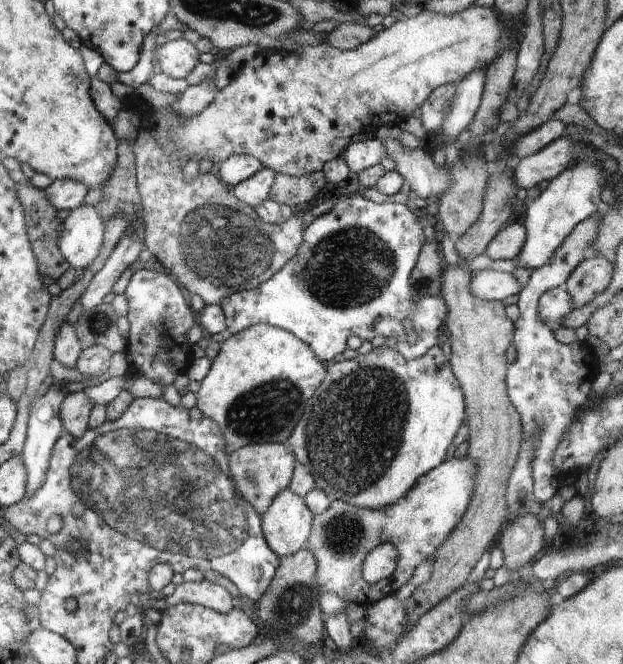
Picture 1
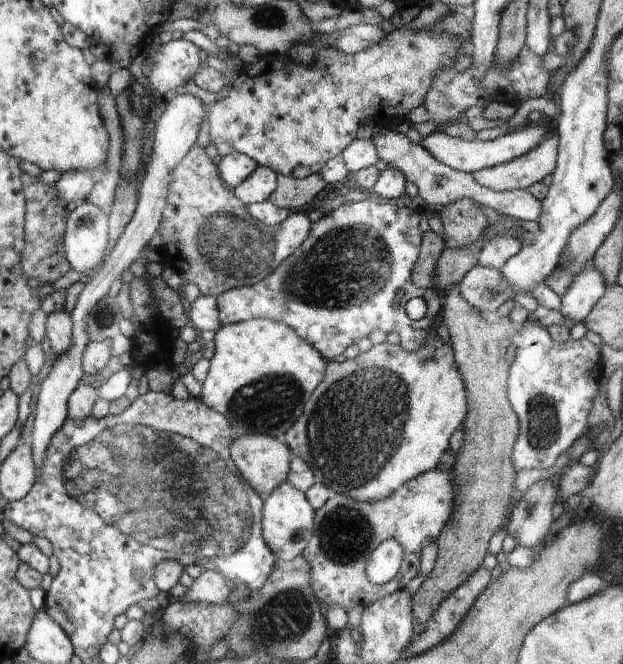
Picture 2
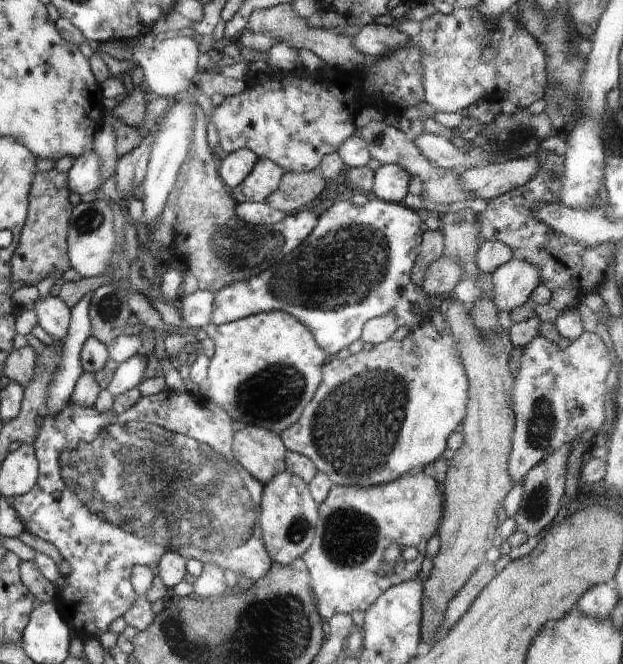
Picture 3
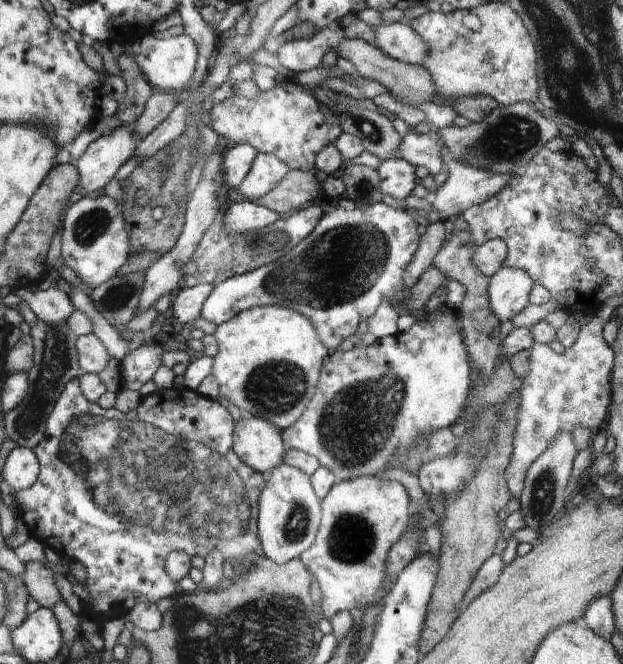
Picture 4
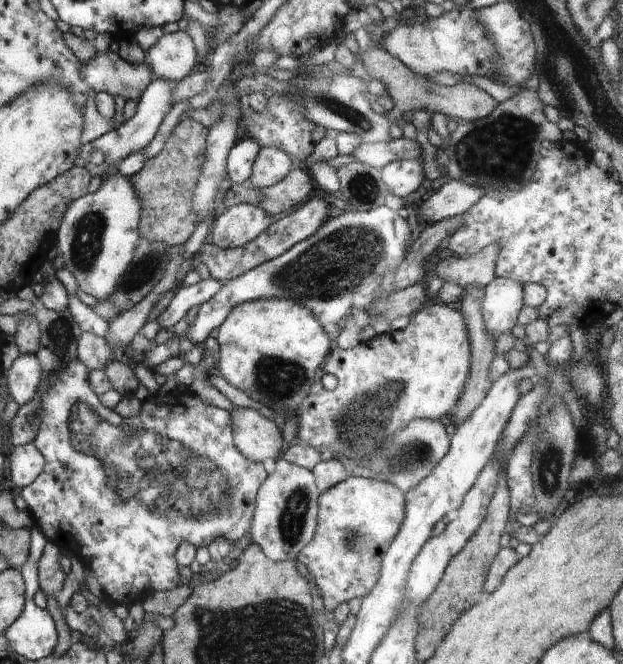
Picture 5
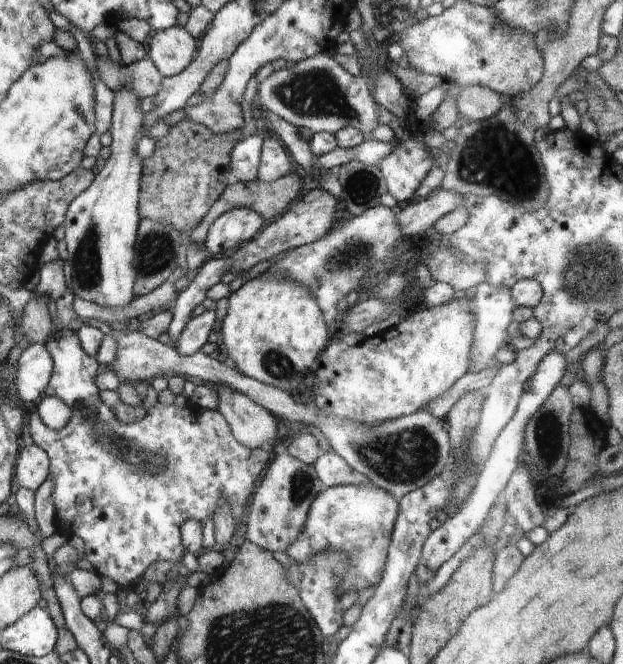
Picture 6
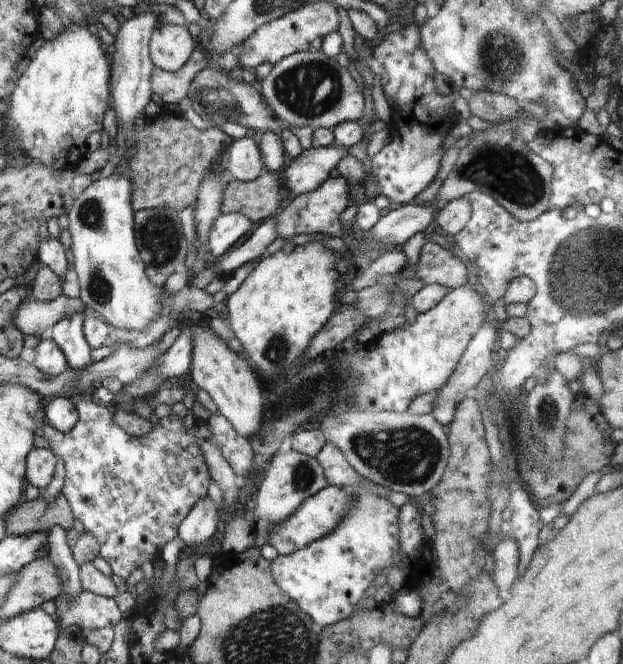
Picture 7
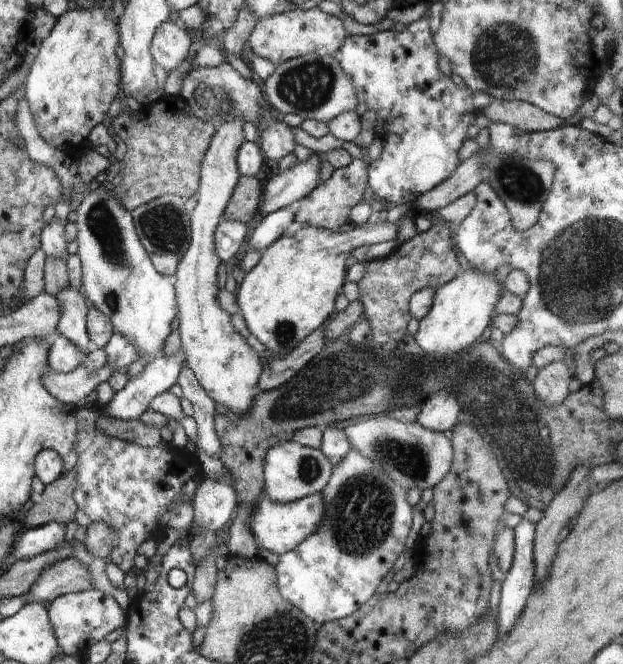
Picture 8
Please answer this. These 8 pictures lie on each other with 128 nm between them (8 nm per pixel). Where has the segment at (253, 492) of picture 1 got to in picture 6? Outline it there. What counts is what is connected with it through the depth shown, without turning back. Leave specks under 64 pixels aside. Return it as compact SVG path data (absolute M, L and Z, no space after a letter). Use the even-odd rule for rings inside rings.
M216 384L216 388L219 396L217 409L229 424L233 437L249 449L258 449L262 444L274 447L279 419L248 395L226 385Z

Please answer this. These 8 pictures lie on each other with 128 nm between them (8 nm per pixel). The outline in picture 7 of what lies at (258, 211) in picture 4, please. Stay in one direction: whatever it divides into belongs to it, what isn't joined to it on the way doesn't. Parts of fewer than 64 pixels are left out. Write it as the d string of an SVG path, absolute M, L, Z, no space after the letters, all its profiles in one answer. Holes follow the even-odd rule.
M240 213L218 215L209 235L209 247L215 260L225 255L238 240L242 240L250 232L252 225L252 222Z

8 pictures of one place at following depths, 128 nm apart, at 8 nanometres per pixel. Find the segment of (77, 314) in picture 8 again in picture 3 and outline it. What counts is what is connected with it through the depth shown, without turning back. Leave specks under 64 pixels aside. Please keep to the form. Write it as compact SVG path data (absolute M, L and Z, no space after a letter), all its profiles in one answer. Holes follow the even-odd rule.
M187 390L181 393L164 391L150 396L141 396L140 400L132 408L118 414L112 410L98 412L95 408L83 407L82 405L69 402L57 413L45 415L38 436L33 442L37 459L40 461L39 479L32 491L10 499L10 504L18 513L19 519L24 523L26 531L34 534L34 536L38 536L38 538L44 538L50 544L54 544L62 558L66 562L70 562L72 571L66 576L67 584L59 590L58 602L54 603L54 606L73 634L82 640L88 637L98 637L101 632L108 630L109 624L112 624L114 619L124 616L124 613L138 597L130 580L134 565L146 565L154 571L154 582L145 596L151 603L160 600L160 598L169 599L172 596L171 590L158 576L159 560L168 551L180 553L186 560L195 558L206 564L217 564L218 568L221 568L223 572L228 568L238 575L244 574L255 581L262 580L268 574L274 562L270 558L262 540L263 532L258 520L263 484L257 478L254 478L234 458L231 452L233 434L236 427L237 424L232 420L225 408L207 400L204 396L193 394Z

